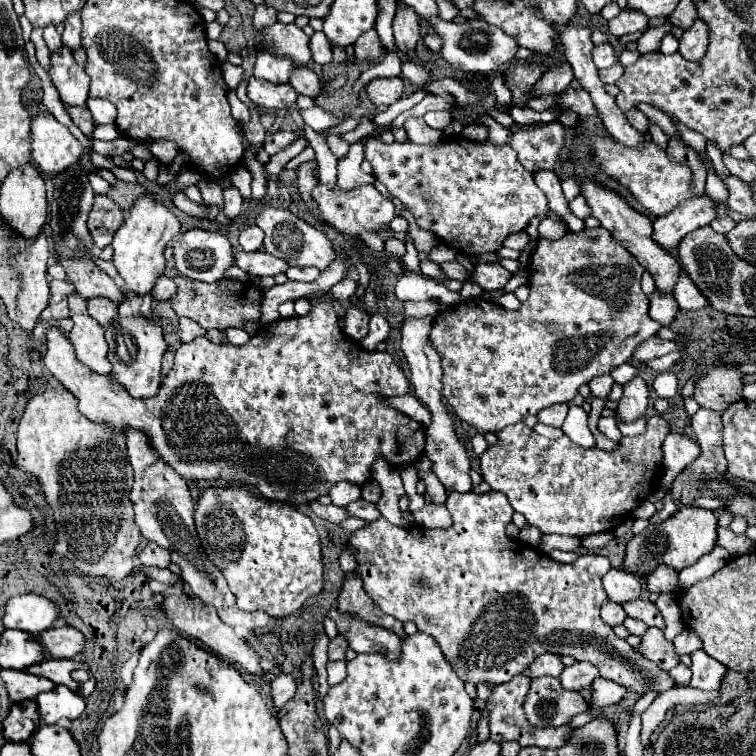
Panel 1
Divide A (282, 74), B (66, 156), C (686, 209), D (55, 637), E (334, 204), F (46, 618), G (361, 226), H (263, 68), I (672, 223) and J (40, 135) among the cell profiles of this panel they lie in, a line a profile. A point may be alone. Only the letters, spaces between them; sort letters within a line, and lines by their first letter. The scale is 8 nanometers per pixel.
A H
B J
C I
D
E G
F

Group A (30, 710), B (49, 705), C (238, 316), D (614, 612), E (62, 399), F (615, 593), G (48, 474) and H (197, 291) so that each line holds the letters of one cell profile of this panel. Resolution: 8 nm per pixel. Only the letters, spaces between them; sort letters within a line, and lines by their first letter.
A
B
C H
D
E G
F

